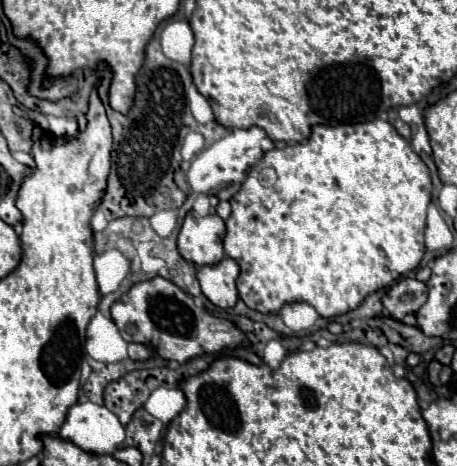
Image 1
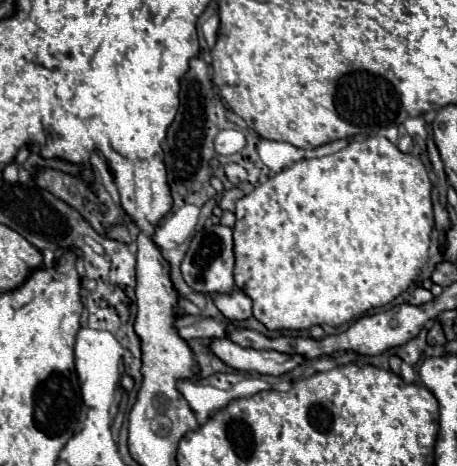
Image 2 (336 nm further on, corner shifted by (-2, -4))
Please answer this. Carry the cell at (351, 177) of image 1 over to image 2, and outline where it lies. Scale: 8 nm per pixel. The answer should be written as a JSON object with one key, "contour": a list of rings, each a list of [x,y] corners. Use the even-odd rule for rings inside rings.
{"contour":[[[370,137],[366,141],[350,143],[348,147],[340,149],[338,153],[320,157],[320,159],[302,159],[292,167],[280,171],[278,175],[270,177],[266,183],[258,185],[252,193],[244,195],[236,201],[236,225],[234,225],[234,253],[236,253],[236,267],[234,279],[236,287],[242,289],[254,301],[254,317],[266,325],[270,331],[280,329],[308,329],[312,325],[332,325],[338,327],[342,323],[352,321],[354,317],[388,305],[394,297],[404,293],[410,283],[418,277],[422,267],[428,261],[428,247],[430,247],[430,233],[434,227],[432,215],[432,183],[428,179],[428,171],[424,163],[408,153],[402,153],[396,145],[392,145],[386,137]]]}

